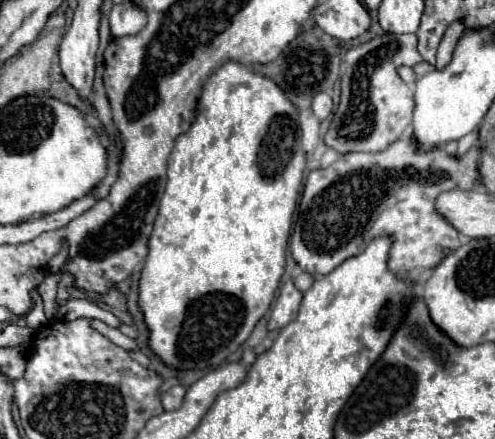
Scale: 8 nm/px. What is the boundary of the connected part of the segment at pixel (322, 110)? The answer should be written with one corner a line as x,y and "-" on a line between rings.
317,92
313,96
313,114
323,120
331,114
331,108
333,108
333,102
331,102
331,96
325,94
325,92

